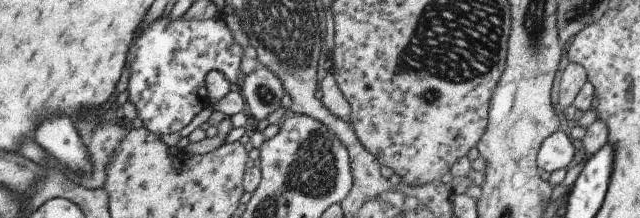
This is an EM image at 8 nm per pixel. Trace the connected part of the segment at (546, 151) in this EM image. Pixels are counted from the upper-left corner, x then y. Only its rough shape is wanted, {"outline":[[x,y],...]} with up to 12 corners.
{"outline":[[557,130],[537,154],[541,171],[565,169],[579,151],[578,143]]}

